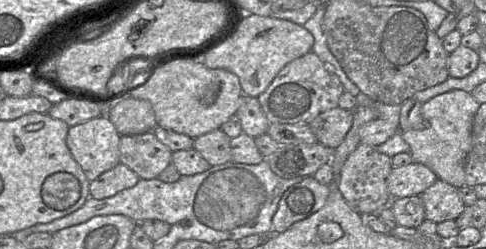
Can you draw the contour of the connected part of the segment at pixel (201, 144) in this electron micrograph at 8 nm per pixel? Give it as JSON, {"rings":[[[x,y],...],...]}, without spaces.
{"rings":[[[216,129],[194,139],[195,149],[210,166],[221,165],[232,160],[231,138],[221,129]]]}

